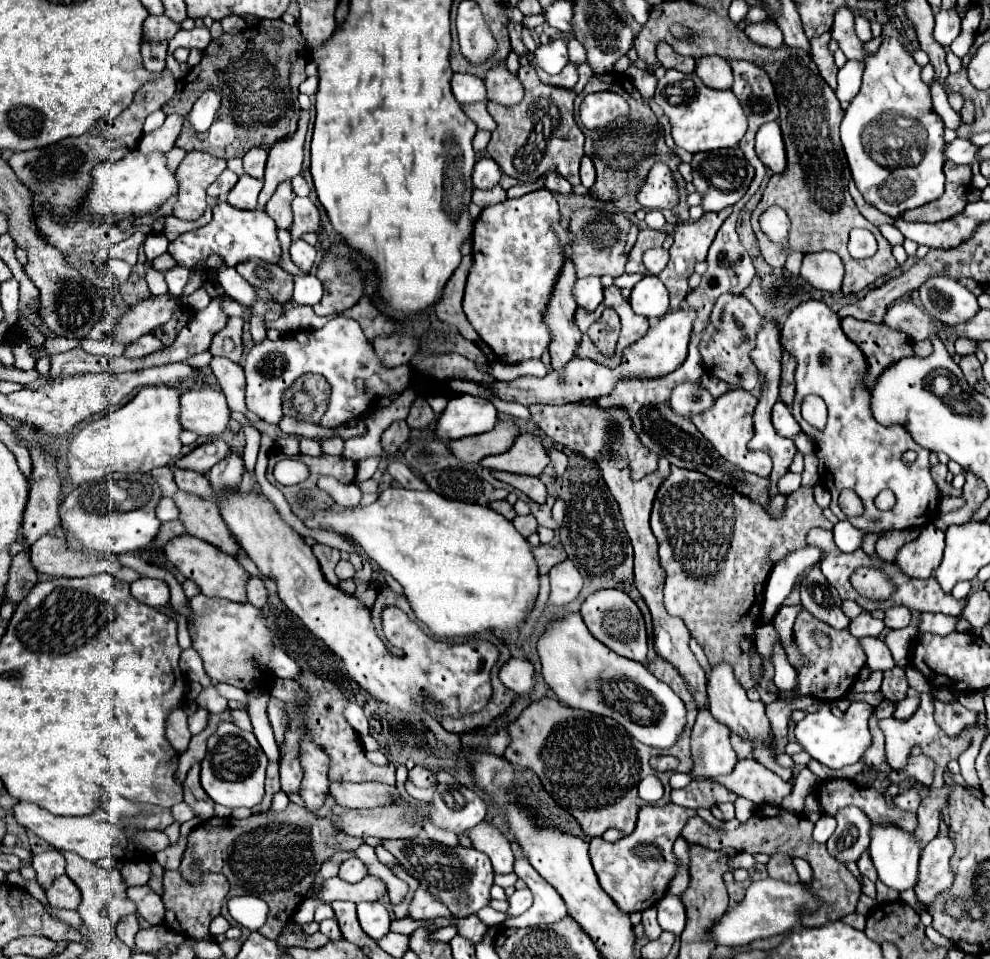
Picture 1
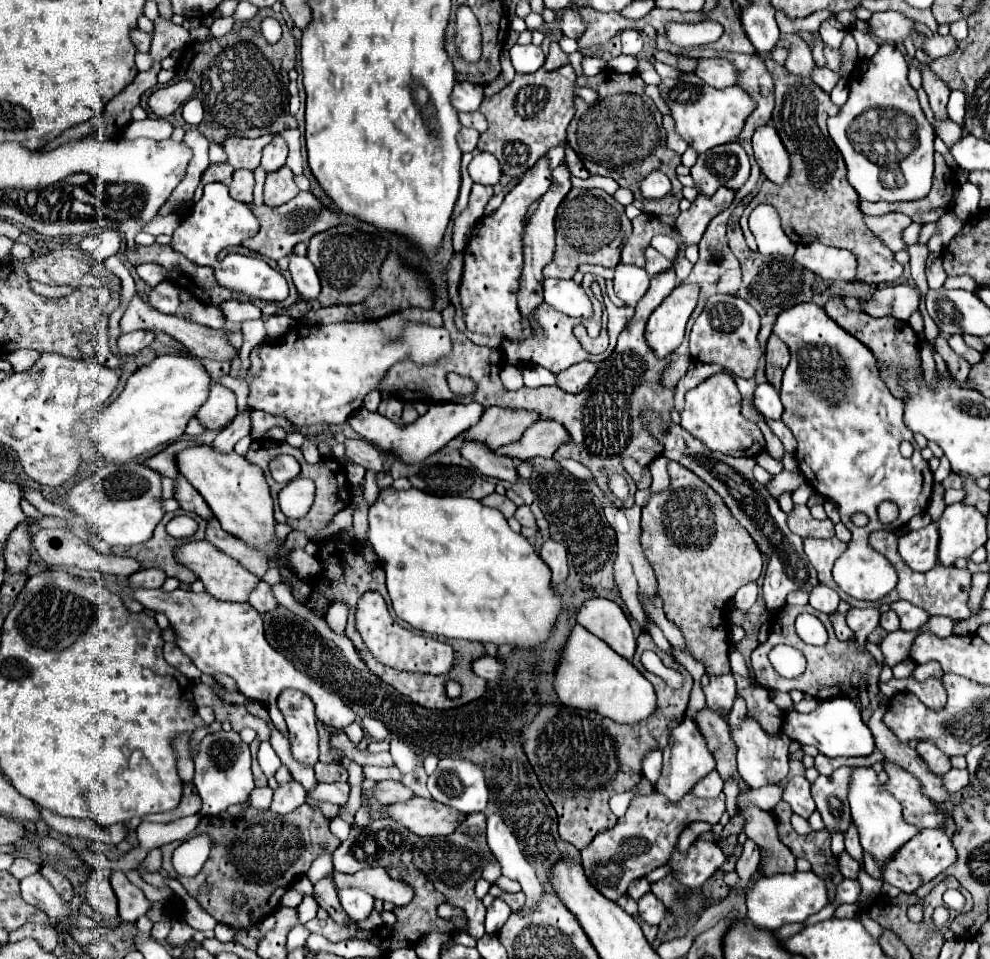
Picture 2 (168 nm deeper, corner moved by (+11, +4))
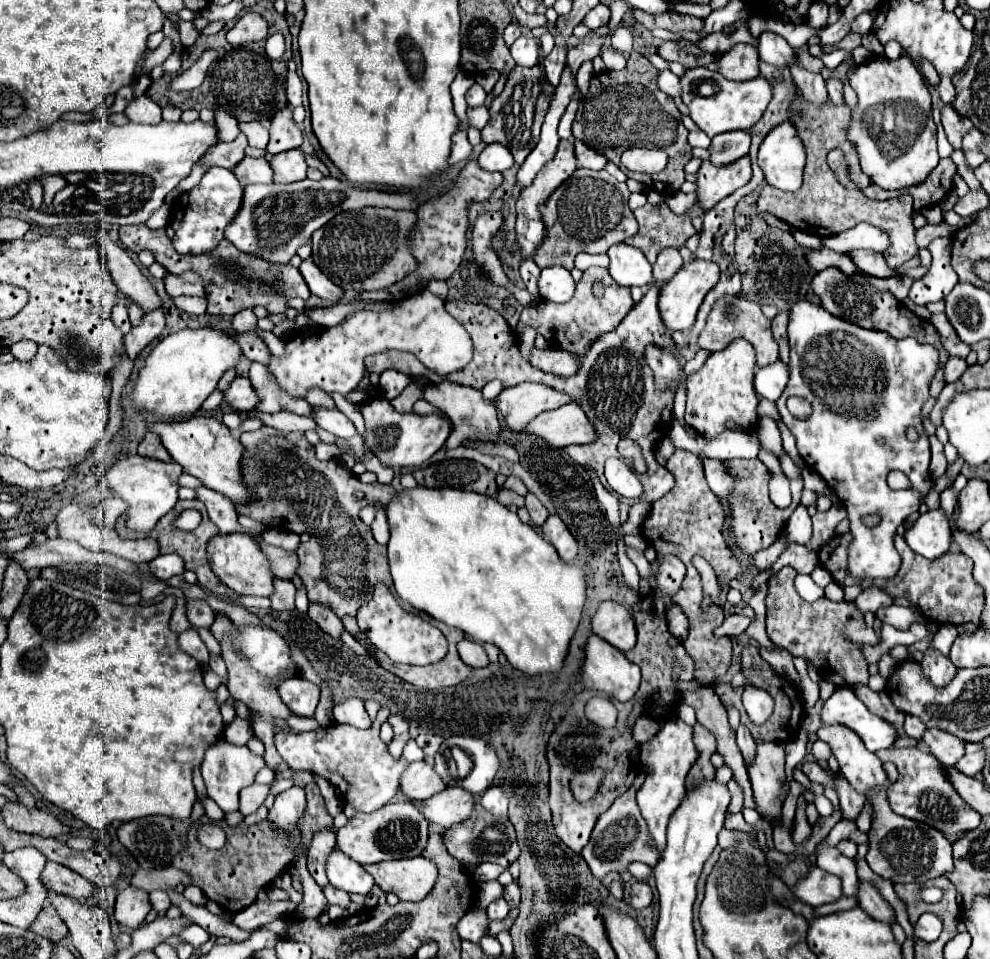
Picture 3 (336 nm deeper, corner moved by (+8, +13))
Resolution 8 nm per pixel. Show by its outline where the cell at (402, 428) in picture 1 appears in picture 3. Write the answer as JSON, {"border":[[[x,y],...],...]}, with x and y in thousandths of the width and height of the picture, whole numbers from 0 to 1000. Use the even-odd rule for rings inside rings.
{"border":[[[388,386],[384,390],[384,405],[386,405],[386,411],[388,411],[390,417],[400,415],[414,398],[416,398],[414,392],[410,392],[402,386]]]}

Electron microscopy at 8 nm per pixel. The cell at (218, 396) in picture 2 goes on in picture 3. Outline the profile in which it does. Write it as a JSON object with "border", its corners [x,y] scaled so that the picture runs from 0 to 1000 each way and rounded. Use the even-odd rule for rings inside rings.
{"border":[[[246,392],[236,394],[234,403],[226,409],[226,415],[236,428],[257,428],[263,419],[257,403],[253,400],[253,394]]]}

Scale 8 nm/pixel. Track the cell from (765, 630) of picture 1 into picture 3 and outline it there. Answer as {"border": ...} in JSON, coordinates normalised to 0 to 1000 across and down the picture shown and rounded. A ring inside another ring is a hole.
{"border":[[[701,580],[701,582],[699,582],[699,588],[701,588],[701,592],[707,596],[707,601],[709,601],[711,619],[717,619],[717,621],[721,624],[721,628],[725,630],[725,628],[727,628],[727,626],[725,626],[727,613],[725,613],[725,607],[723,607],[723,596],[721,596],[721,592],[719,592],[709,580]]]}

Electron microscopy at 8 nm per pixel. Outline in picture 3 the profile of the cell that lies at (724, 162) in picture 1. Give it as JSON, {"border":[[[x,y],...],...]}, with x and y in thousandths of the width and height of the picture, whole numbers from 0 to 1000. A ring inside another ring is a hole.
{"border":[[[743,136],[743,138],[731,138],[721,142],[715,158],[717,158],[717,167],[723,173],[729,173],[754,163],[756,154],[758,154],[758,138]]]}

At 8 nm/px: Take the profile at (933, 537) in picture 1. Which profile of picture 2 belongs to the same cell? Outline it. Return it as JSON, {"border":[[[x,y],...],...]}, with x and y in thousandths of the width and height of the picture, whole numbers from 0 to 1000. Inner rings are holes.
{"border":[[[942,545],[928,554],[918,554],[908,560],[908,579],[922,595],[938,595],[946,589],[948,556]]]}

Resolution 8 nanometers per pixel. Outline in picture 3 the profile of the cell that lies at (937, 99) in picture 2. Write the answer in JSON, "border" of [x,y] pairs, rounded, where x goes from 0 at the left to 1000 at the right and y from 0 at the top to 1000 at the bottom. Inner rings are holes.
{"border":[[[956,108],[954,115],[952,115],[952,131],[954,131],[956,144],[964,152],[964,156],[970,156],[972,154],[974,140],[984,133],[984,129],[980,125],[972,123],[970,119],[966,119],[966,115],[962,115],[960,108]]]}

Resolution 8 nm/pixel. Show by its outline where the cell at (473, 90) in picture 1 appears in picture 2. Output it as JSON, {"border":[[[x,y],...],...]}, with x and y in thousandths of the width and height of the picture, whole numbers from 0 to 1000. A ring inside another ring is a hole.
{"border":[[[460,87],[456,95],[456,109],[464,116],[482,116],[488,105],[488,91],[480,87]]]}

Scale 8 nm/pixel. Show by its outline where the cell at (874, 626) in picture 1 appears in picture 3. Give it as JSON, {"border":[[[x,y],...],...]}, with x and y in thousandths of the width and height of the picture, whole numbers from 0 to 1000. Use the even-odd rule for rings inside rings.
{"border":[[[885,611],[875,613],[865,626],[865,632],[871,638],[885,638],[887,634],[893,634],[893,632],[899,632],[899,630],[903,630],[903,624],[895,615],[885,613]]]}

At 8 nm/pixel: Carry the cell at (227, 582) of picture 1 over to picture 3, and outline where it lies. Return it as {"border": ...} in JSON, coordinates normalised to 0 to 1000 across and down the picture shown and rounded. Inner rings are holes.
{"border":[[[248,557],[216,559],[210,565],[210,584],[218,601],[238,619],[255,619],[255,621],[271,624],[277,617],[277,599],[273,594],[273,586],[267,580],[261,563],[255,559],[248,559]]]}

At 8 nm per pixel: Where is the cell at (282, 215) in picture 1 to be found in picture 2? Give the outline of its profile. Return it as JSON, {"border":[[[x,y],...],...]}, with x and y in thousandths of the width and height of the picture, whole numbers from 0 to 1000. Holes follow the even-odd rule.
{"border":[[[284,174],[282,178],[276,178],[268,187],[268,214],[270,216],[282,216],[284,212],[290,212],[302,201],[302,197],[296,191],[296,180],[292,174]]]}

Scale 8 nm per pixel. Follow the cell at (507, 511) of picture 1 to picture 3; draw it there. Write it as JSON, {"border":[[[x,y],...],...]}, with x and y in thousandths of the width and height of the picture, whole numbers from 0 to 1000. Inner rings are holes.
{"border":[[[505,511],[505,513],[501,515],[501,519],[503,519],[503,523],[509,526],[509,528],[517,528],[517,526],[521,526],[523,530],[529,528],[529,519],[523,517],[523,515],[517,513],[517,511]]]}

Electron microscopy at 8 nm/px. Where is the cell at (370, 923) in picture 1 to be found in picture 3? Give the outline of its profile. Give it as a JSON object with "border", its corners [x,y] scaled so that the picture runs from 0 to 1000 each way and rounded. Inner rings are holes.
{"border":[[[337,884],[331,891],[329,897],[329,911],[333,922],[339,926],[345,926],[347,930],[362,930],[372,932],[378,924],[378,916],[356,895],[349,895],[349,891],[343,884]]]}

